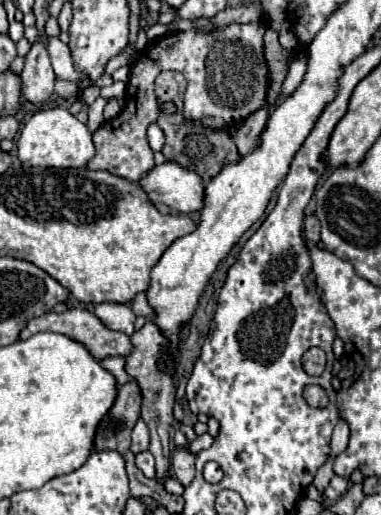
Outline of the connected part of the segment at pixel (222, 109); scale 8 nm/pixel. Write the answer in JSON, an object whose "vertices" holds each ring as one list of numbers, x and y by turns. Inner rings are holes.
{"vertices":[[260,21,248,23,248,25,228,25,224,27,224,31,212,31,212,33,200,33,198,29,188,29,188,31,180,31,180,33,172,33,166,37,160,37,158,41,150,41,146,49,140,51,138,63,132,67,130,71,130,81,128,81,128,89,126,89,126,107,124,111,114,117,112,121,106,121,102,125,102,129,98,129,94,133,94,145,96,145,96,155,94,159,88,163,88,169,102,169,108,171,112,175,124,177,128,181,140,181,140,177,154,167,154,157,152,157,152,149,146,141,146,129,150,123,155,123,159,117,161,110,168,113,175,113,176,106,172,102,159,103,154,95,154,79,160,71,172,69,172,71,180,71,184,73,186,81,188,81,188,89,184,93,184,117,190,121,202,121,208,127,218,127,218,129,226,129,232,123,242,121,244,117,248,117,250,113,258,111,264,103,266,103,266,89,268,89,268,67,266,67,266,59,264,59,264,49,262,49,262,37,264,37,266,27],[216,47,216,63,214,63,214,95,208,91,206,87,206,59,208,53],[108,133,110,139,104,139,102,135]]}

